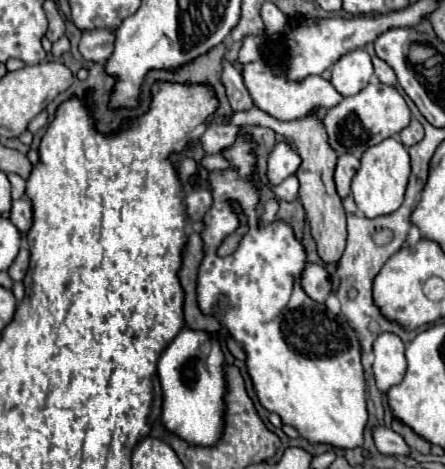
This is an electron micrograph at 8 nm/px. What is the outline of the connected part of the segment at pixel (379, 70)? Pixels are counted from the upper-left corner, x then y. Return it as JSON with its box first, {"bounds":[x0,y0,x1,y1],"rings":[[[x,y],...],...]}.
{"bounds":[372,55,398,87],"rings":[[[376,55],[372,57],[372,63],[374,63],[374,75],[384,83],[384,85],[390,85],[390,87],[394,87],[398,81],[396,81],[396,75],[394,75],[394,71],[392,71],[392,67],[390,65],[386,65],[382,59],[378,59]]]}

